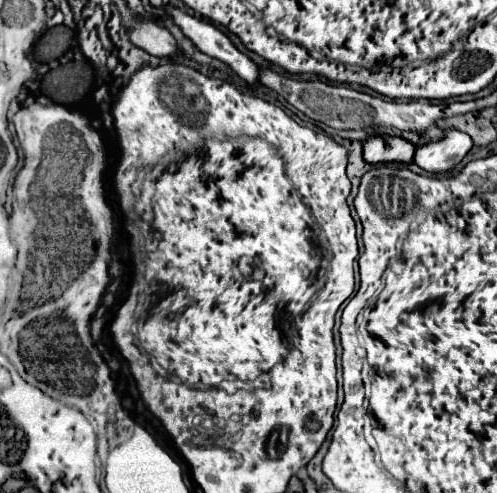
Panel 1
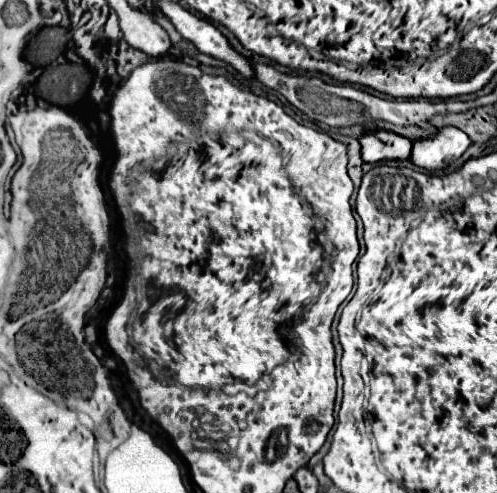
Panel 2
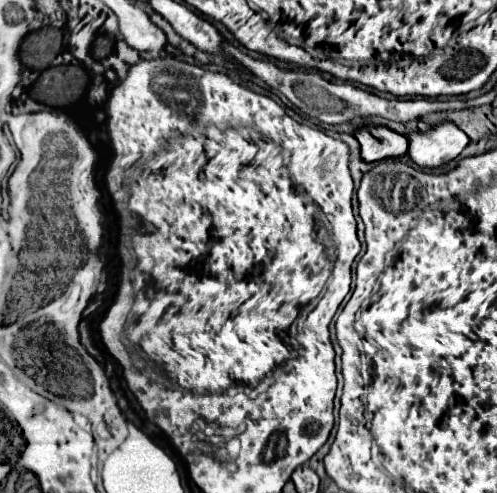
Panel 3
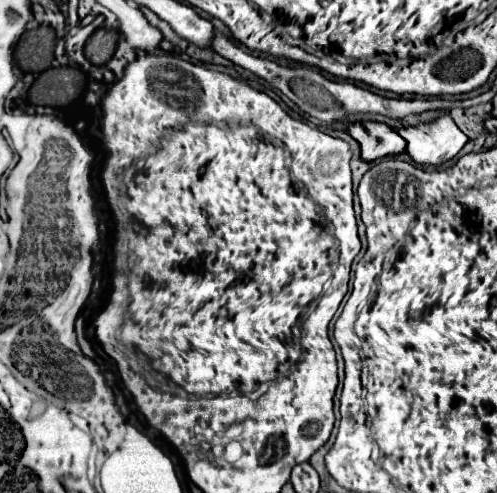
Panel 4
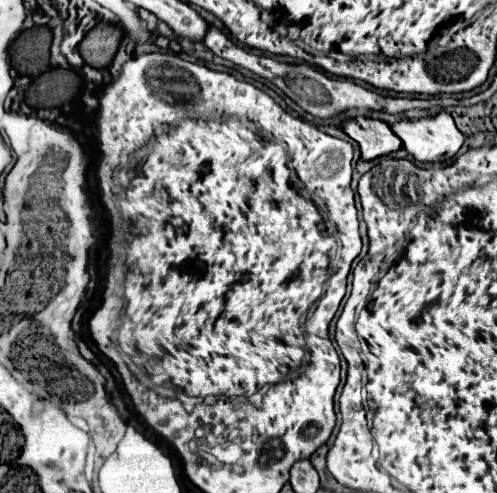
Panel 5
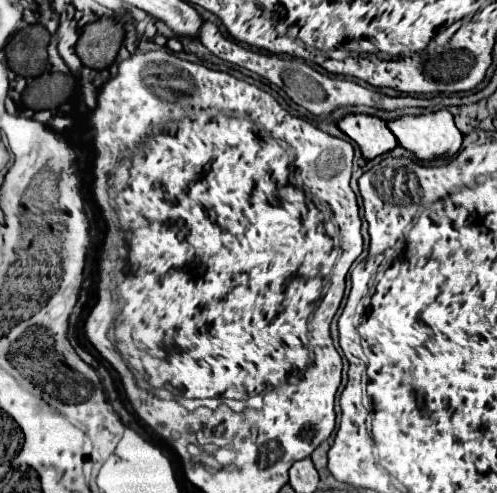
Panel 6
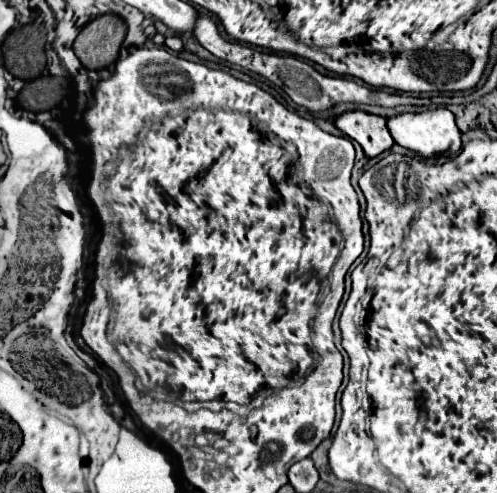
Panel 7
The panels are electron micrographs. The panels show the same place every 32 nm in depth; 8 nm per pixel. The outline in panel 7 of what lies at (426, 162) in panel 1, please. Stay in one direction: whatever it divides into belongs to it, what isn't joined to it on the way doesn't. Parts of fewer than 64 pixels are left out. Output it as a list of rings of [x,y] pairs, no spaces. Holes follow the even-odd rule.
[[[440,106],[436,110],[424,110],[424,112],[404,112],[404,114],[396,114],[392,118],[388,118],[388,130],[394,138],[396,144],[412,150],[412,152],[418,152],[420,156],[424,158],[430,158],[430,156],[438,156],[438,154],[454,154],[460,150],[462,142],[460,142],[460,130],[454,122],[454,114]]]

